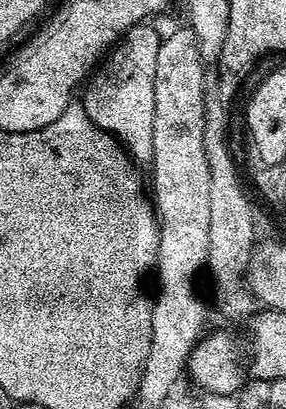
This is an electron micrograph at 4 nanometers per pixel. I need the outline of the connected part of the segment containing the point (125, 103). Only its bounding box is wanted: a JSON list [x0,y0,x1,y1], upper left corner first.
[80,24,161,164]

